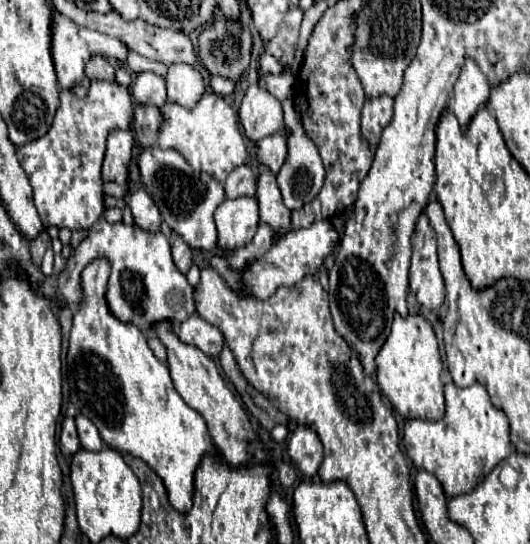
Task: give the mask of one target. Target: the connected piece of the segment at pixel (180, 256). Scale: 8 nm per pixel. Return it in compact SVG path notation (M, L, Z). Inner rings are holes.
M180 237L172 239L172 257L174 257L176 267L186 275L190 265L192 265L192 251Z

